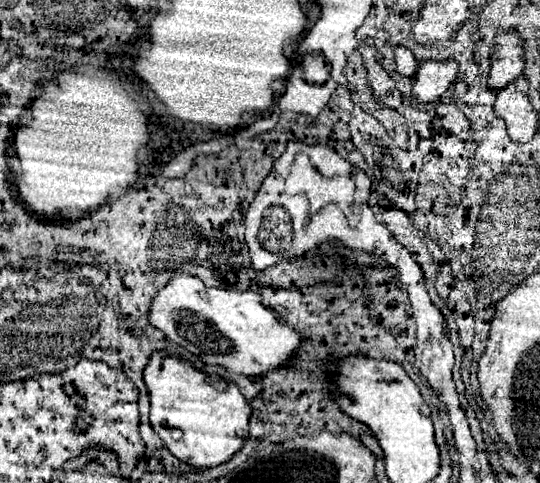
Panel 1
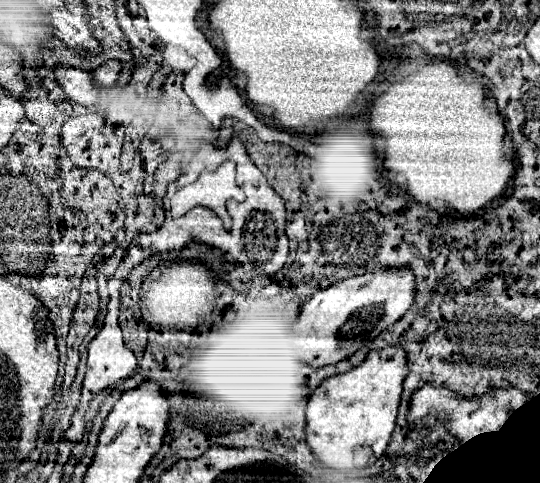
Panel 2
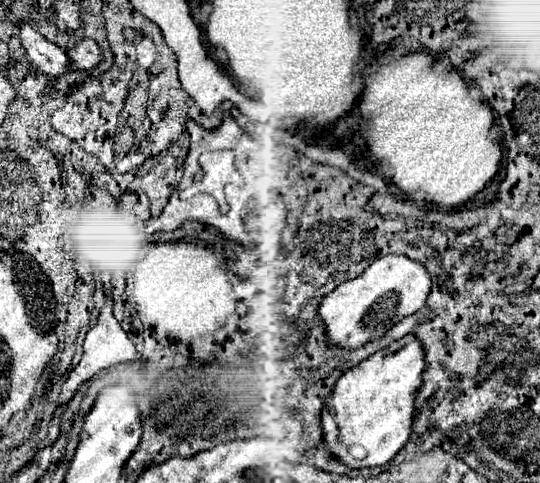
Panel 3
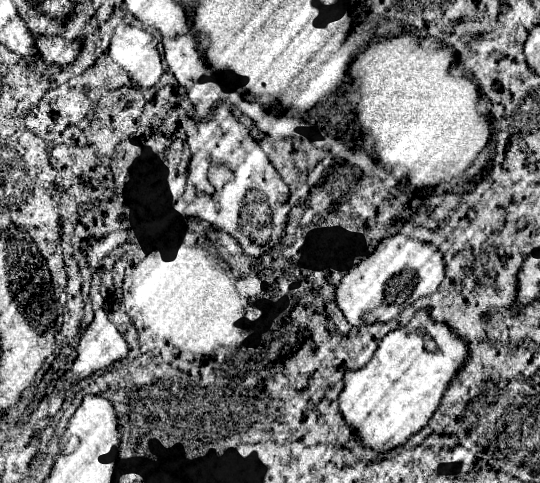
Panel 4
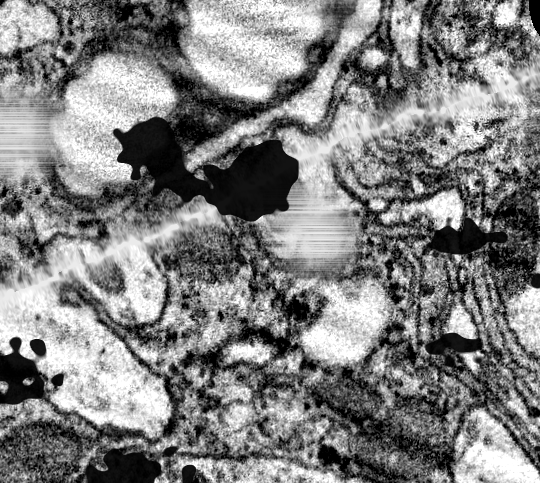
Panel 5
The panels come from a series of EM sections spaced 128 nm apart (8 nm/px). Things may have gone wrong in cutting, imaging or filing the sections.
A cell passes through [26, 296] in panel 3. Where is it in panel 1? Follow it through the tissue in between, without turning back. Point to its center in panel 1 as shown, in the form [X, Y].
[539, 347]

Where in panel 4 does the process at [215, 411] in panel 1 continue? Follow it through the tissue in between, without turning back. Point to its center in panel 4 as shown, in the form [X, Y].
[384, 404]

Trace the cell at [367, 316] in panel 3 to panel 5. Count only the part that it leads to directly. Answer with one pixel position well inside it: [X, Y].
[127, 281]

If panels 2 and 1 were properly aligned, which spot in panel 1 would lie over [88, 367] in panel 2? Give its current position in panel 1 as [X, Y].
[451, 346]

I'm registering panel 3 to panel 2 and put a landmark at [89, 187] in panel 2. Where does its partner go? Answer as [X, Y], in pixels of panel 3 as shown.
[89, 181]

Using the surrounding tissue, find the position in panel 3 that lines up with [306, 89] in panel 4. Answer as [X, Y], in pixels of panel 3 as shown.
[305, 95]

